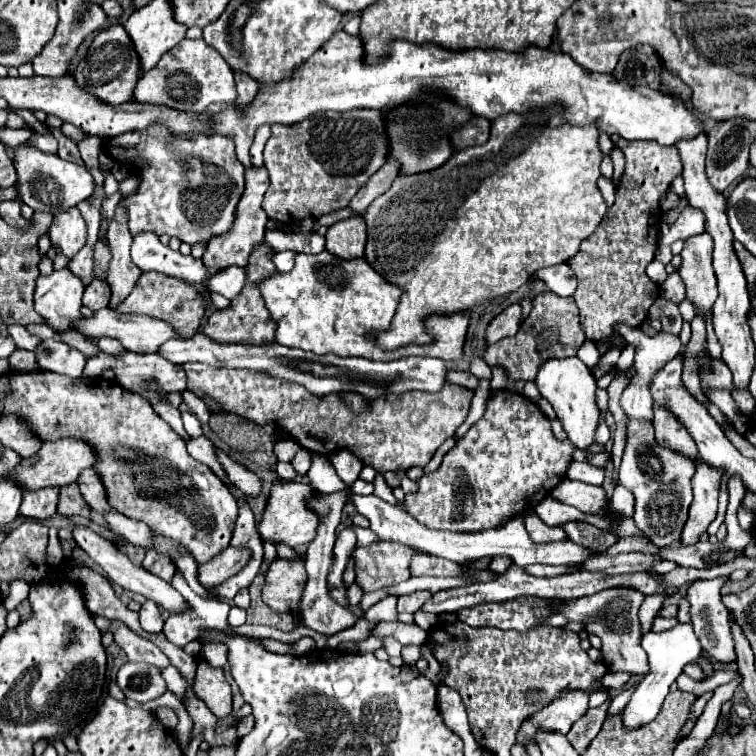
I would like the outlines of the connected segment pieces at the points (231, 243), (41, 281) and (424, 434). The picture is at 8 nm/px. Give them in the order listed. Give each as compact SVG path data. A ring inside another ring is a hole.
M250 165L244 169L244 181L246 181L246 187L244 187L244 193L236 205L236 219L234 219L234 225L222 233L222 235L214 235L210 241L208 241L208 247L206 247L206 253L202 257L204 265L208 269L224 269L226 265L248 265L248 259L252 255L252 251L262 245L264 241L264 233L266 233L266 213L264 209L260 207L262 203L262 197L268 189L268 171L264 167L256 167L256 165Z
M68 267L54 269L50 275L36 279L34 309L50 327L68 329L72 327L72 319L82 317L82 293L84 285L78 275L70 273Z
M190 363L188 365L188 389L194 391L198 397L208 395L214 397L216 401L222 403L224 413L236 413L240 417L246 417L258 425L264 425L268 421L274 421L280 429L284 429L294 441L298 441L304 449L312 453L330 453L334 449L350 449L356 453L364 463L370 463L378 473L386 471L396 471L396 469L410 469L414 465L424 467L434 451L456 433L456 429L466 421L468 411L470 411L470 401L474 397L472 389L446 383L440 391L430 393L430 391L406 391L402 395L386 395L386 397L376 397L370 401L370 411L364 415L352 415L342 403L340 397L334 393L326 397L326 401L314 401L308 397L306 389L302 385L294 383L282 383L278 379L272 379L270 375L254 373L254 371L244 371L244 369L214 369L208 365L198 365Z

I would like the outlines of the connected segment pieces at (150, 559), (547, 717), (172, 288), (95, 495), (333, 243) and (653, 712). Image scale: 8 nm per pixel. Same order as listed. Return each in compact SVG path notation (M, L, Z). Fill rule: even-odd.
M154 549L146 551L146 559L144 559L142 567L148 569L148 571L152 571L152 573L158 573L158 577L162 577L164 581L170 581L172 573L176 571L174 561L166 553L158 553Z
M562 691L554 701L550 701L544 709L534 713L522 729L518 731L518 743L524 745L524 737L534 739L534 725L542 725L542 729L558 729L560 733L568 733L572 723L578 721L588 711L588 693L586 691Z
M146 271L146 273L140 275L132 293L116 307L116 311L162 319L162 321L166 321L174 327L174 331L178 333L180 339L190 339L190 337L194 337L194 333L200 329L200 325L204 321L206 301L208 301L208 295L206 293L202 295L190 283L176 279L176 277L160 275L160 273L154 273L154 271Z
M94 467L84 469L82 477L78 477L76 483L80 485L80 491L86 503L92 507L92 511L98 511L102 515L108 511L114 511L114 507L108 503L108 495L106 495L106 487L102 485L102 477L98 475Z
M362 217L338 221L326 231L326 249L340 259L364 257L366 223Z
M678 621L678 625L674 625L672 629L668 629L664 633L652 633L650 631L646 635L642 635L642 649L648 653L650 673L640 679L632 699L624 707L622 719L624 719L626 727L638 727L638 725L652 721L658 715L658 709L662 707L662 701L668 695L670 685L682 673L682 667L686 663L694 663L702 655L702 647L700 647L698 637L694 635L692 623L682 623L682 621Z

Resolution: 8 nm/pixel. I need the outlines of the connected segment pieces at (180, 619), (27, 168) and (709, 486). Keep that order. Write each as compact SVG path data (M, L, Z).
M180 571L174 573L172 587L176 587L176 591L190 603L190 611L188 613L178 613L178 615L170 615L164 623L164 635L168 637L170 643L174 643L176 647L184 647L186 643L194 641L198 637L198 631L202 629L218 629L218 631L226 631L230 635L234 635L226 623L226 613L230 611L230 605L218 599L202 599L198 597L186 583L186 579L182 577Z
M20 145L14 149L14 167L18 173L22 201L34 211L46 211L52 215L64 213L68 207L76 207L94 193L94 179L86 167L60 159L58 155L42 153L34 147Z
M696 459L696 473L692 477L692 491L694 499L690 505L688 521L682 531L682 543L684 545L694 545L708 529L708 525L714 521L716 511L718 511L718 493L720 493L720 483L722 477L726 475L724 469L716 469L704 459Z

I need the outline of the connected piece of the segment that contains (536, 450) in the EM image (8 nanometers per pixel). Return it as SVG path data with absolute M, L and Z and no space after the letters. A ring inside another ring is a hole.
M504 389L502 393L494 393L494 395L488 397L486 413L482 415L482 419L480 419L478 423L474 423L474 425L468 429L468 433L444 455L444 459L442 459L442 463L440 463L440 467L438 467L436 471L424 473L424 475L416 481L418 489L416 489L414 493L408 493L408 495L404 497L404 503L400 503L400 507L402 507L406 513L410 513L414 519L418 519L418 523L422 523L422 525L426 525L426 527L430 527L430 529L448 529L448 531L458 531L458 533L476 533L476 531L494 529L494 527L506 523L510 517L514 517L514 515L518 515L518 513L532 511L542 499L546 499L546 497L550 495L550 491L566 477L566 473L568 473L568 469L570 469L570 465L572 465L572 461L574 461L574 459L572 459L574 451L576 451L576 447L574 447L568 439L558 441L558 439L554 437L554 433L552 433L552 429L550 429L550 419L548 419L530 399L526 399L526 397L520 395L520 393L514 393L514 391Z

